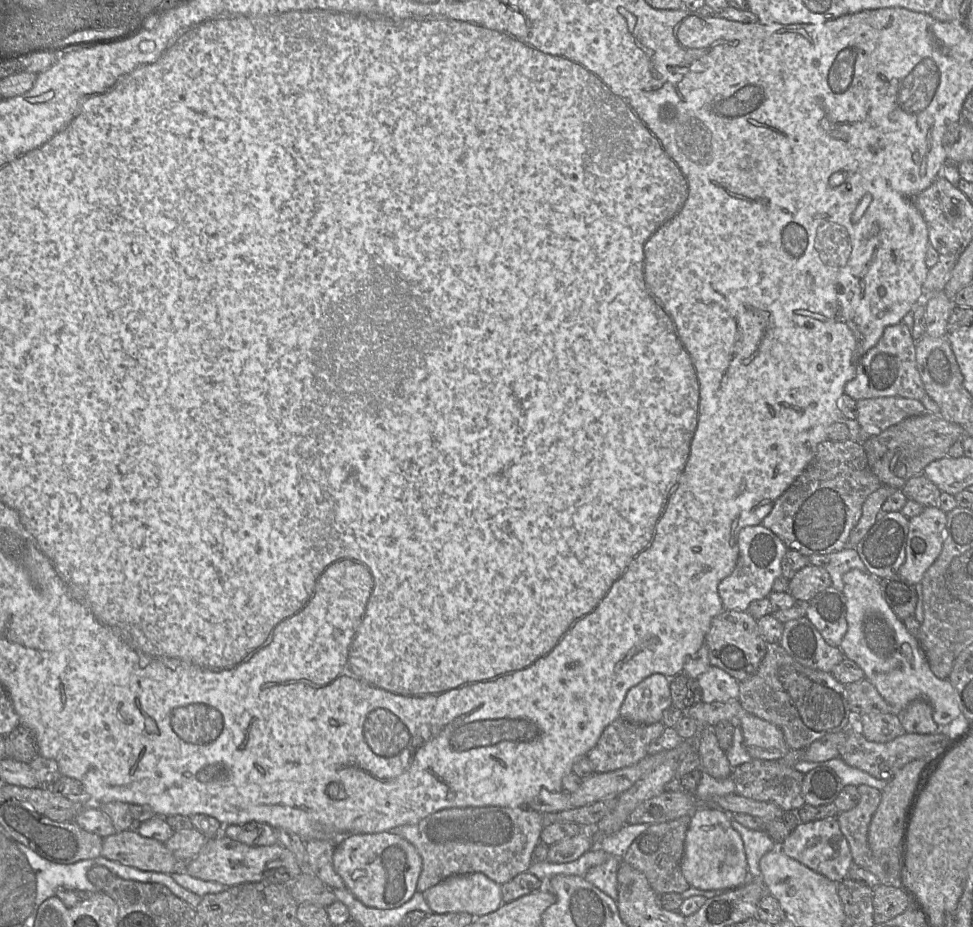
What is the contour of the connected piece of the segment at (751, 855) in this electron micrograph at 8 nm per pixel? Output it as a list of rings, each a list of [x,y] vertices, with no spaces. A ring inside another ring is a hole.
[[[732,819],[731,825],[743,841],[749,877],[752,881],[761,882],[760,859],[778,845],[764,831],[746,828]]]

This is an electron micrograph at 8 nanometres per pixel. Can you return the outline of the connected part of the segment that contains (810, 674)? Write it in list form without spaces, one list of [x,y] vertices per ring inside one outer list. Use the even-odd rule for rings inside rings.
[[[768,643],[756,673],[739,683],[737,699],[743,709],[779,727],[790,750],[806,749],[819,738],[844,730],[850,708],[845,685],[830,672],[805,667],[779,643]]]

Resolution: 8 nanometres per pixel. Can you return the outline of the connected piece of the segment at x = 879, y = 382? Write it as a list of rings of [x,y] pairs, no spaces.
[[[900,322],[884,329],[877,344],[861,357],[856,375],[847,382],[844,393],[855,401],[892,396],[920,400],[925,395],[916,364],[916,343],[906,324]]]

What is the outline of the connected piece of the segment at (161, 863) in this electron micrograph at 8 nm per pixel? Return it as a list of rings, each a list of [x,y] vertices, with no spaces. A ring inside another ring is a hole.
[[[129,829],[103,838],[101,856],[142,871],[172,874],[184,871],[188,861],[179,861],[158,840]]]

